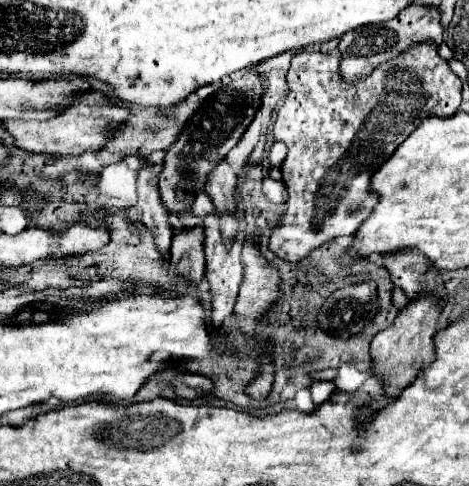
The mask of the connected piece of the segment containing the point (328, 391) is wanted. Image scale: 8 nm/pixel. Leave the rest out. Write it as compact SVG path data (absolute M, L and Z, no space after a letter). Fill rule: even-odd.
M313 382L313 384L311 384L313 402L315 402L315 404L321 404L323 400L329 400L335 390L337 390L335 382Z

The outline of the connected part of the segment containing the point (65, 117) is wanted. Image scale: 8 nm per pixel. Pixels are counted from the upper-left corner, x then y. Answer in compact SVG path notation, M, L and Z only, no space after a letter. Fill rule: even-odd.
M89 92L75 98L75 102L65 112L61 112L51 120L45 122L7 120L5 126L15 138L15 144L29 152L61 154L61 156L81 156L83 152L99 152L105 148L107 140L113 138L113 134L125 126L125 118L129 118L129 110L111 102L93 104L93 100L99 100L97 92Z

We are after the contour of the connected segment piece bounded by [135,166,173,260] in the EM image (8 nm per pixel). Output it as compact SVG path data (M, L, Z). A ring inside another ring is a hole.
M145 166L139 172L137 178L137 204L135 208L141 210L141 222L155 234L155 244L161 250L163 258L169 260L169 248L171 248L171 226L169 226L169 216L161 208L161 198L157 192L155 184L149 184L153 166Z

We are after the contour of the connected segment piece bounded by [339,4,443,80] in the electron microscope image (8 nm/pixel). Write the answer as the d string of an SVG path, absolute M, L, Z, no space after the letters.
M415 4L415 6L409 6L407 10L399 12L399 16L389 20L389 22L355 28L355 30L347 32L345 36L341 36L341 42L339 42L339 52L343 56L343 62L341 62L343 78L355 80L355 78L369 76L381 62L391 60L399 52L407 50L411 44L417 44L417 42L423 42L423 40L431 40L435 44L443 42L441 10L437 6Z

